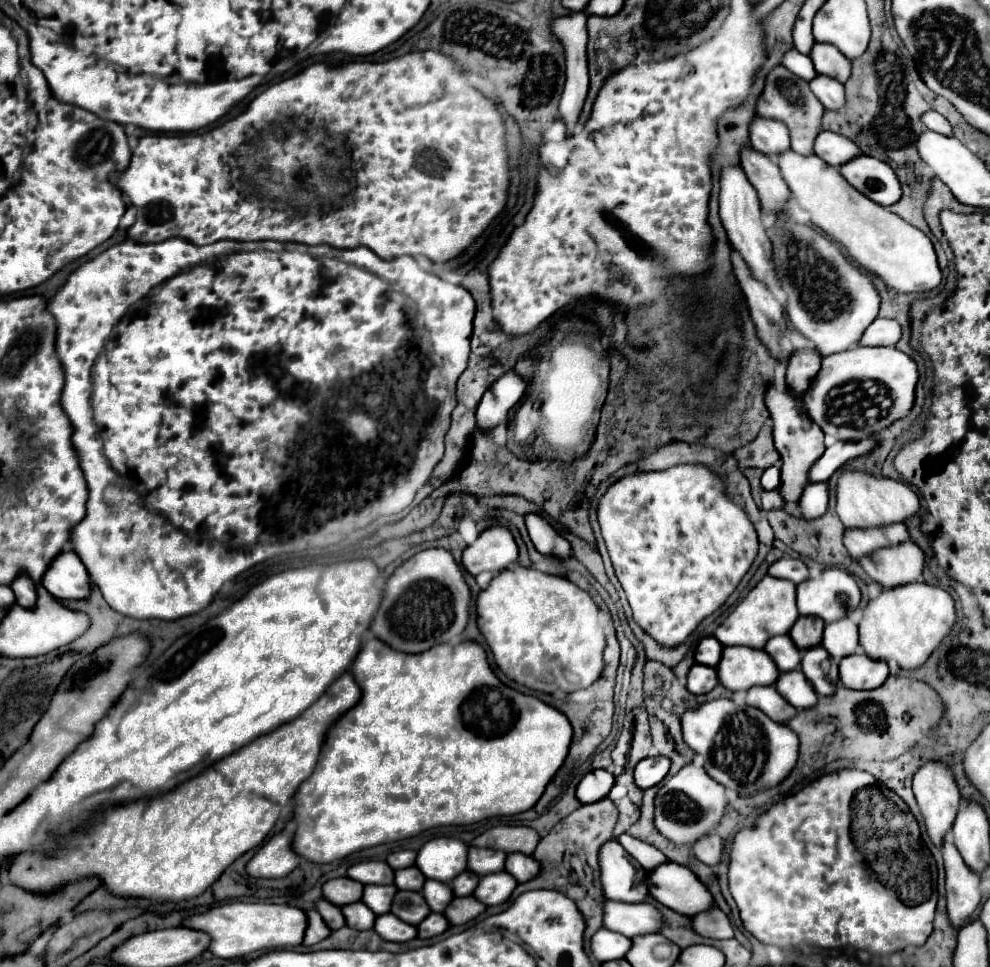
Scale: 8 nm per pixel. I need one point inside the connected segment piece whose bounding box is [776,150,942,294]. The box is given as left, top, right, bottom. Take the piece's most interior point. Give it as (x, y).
(878, 240)

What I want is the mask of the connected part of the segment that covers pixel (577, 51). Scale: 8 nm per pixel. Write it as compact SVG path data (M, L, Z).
M570 12L566 16L552 16L550 18L550 30L554 36L558 36L558 40L562 40L562 46L566 48L566 84L564 84L564 92L562 92L562 100L560 100L560 116L566 124L566 130L572 132L578 114L582 110L586 92L588 92L588 54L586 54L586 44L588 44L588 36L586 36L586 14L584 12Z

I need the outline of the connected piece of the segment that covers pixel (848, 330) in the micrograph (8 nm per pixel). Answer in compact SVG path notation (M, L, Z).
M774 220L774 264L782 288L788 294L788 318L794 328L814 342L820 356L854 348L862 332L878 316L880 296L868 274L846 262L836 242L788 220Z

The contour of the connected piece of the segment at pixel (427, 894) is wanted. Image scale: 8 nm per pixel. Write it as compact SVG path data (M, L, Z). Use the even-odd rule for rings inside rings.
M426 880L422 894L430 906L432 912L444 912L450 900L454 898L454 892L450 892L450 886L438 880Z

